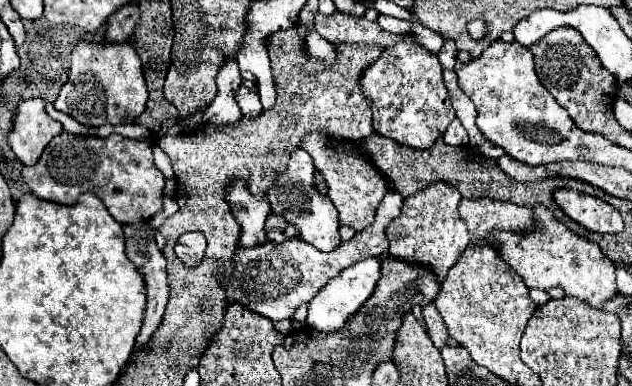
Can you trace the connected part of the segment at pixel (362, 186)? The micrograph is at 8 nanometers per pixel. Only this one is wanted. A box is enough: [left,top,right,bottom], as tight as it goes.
[302,134,388,232]

